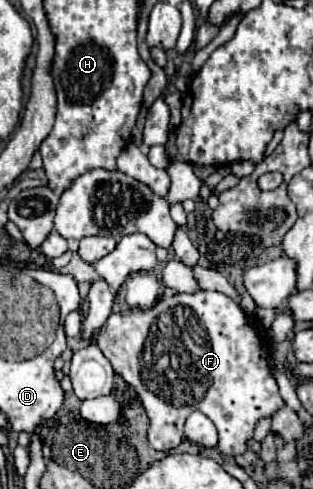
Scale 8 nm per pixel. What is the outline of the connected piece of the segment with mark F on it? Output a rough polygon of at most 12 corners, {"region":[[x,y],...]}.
{"region":[[200,289],[112,313],[96,345],[166,453],[202,411],[248,449],[286,405],[258,327]]}

